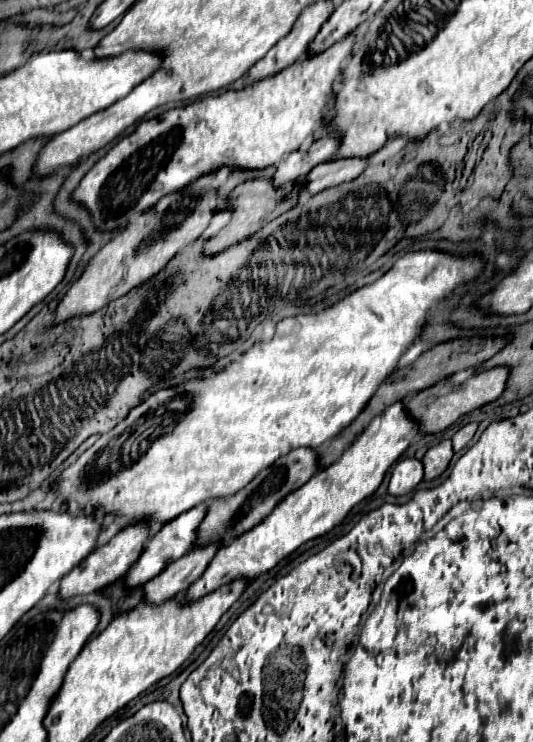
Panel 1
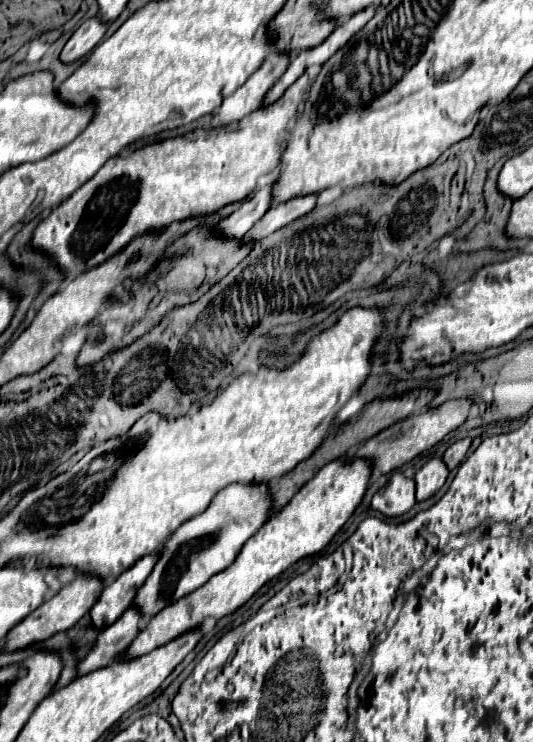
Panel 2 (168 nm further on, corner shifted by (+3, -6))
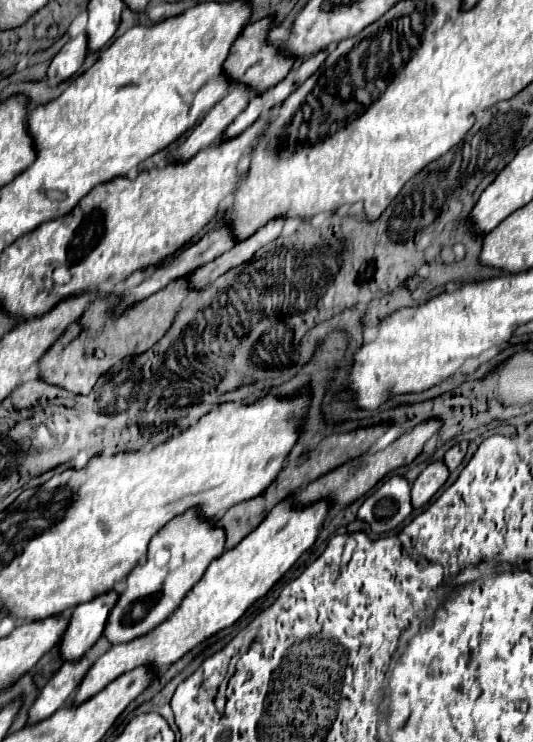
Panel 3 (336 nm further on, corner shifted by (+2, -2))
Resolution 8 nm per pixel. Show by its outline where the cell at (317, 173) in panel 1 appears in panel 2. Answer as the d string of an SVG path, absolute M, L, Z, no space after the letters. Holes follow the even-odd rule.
M314 194L314 196L298 196L298 198L292 198L292 200L284 202L284 204L274 204L274 206L254 224L254 228L244 236L244 240L246 240L246 242L248 242L248 240L254 240L254 242L262 240L262 238L268 236L270 232L274 232L274 230L286 226L288 222L292 222L292 220L304 216L304 214L308 214L308 212L316 206L316 200L318 200L318 194Z

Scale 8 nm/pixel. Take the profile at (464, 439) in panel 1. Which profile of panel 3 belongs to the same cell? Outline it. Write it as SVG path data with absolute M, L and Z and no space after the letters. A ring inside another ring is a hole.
M459 442L459 444L455 444L451 450L447 450L443 462L445 462L447 468L453 472L453 470L463 462L465 454L467 454L467 442Z

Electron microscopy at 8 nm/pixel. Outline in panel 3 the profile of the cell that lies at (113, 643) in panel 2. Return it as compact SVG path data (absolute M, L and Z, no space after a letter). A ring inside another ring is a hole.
M81 658L79 662L67 662L63 664L53 678L47 682L47 686L39 692L39 696L35 698L33 706L29 708L29 718L27 724L37 724L45 718L49 718L53 712L57 712L59 708L63 708L71 696L77 692L79 682L83 678L83 674L89 670L89 662L87 658Z

